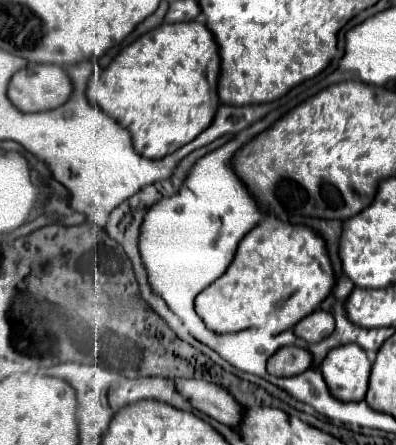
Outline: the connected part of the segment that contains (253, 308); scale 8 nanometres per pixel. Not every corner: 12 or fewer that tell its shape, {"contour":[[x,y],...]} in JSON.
{"contour":[[267,216],[195,298],[219,334],[279,334],[335,272],[319,232]]}

